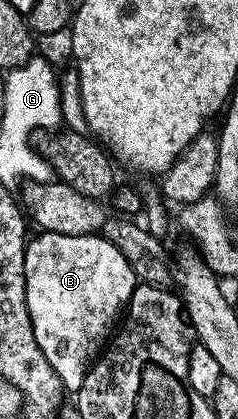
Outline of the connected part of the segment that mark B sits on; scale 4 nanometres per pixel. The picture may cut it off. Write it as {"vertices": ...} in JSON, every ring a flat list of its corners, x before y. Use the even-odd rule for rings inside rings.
{"vertices":[[39,232,37,236,31,236,27,240,24,255,26,306,32,319,32,331,36,335,40,351,44,351,44,359,48,359,52,371,56,371,63,390,77,391,84,383,92,362,115,332,116,322,129,305,130,297,134,294,136,274,128,259,124,259,124,255,116,251,116,247,105,235,56,235]]}

